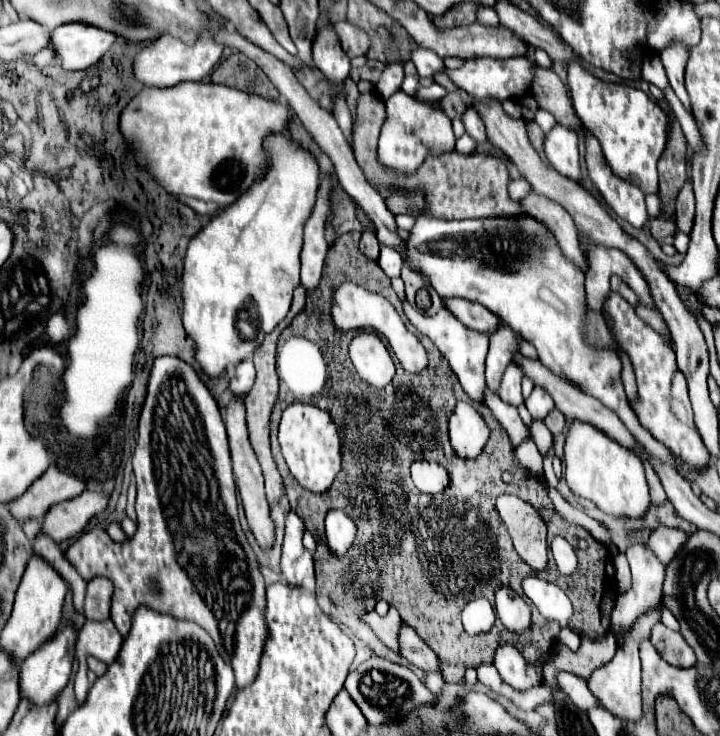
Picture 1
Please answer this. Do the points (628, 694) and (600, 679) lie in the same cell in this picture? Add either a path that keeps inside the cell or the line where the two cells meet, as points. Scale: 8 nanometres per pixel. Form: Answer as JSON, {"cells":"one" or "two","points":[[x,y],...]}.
{"cells":"one","points":[[614,686]]}

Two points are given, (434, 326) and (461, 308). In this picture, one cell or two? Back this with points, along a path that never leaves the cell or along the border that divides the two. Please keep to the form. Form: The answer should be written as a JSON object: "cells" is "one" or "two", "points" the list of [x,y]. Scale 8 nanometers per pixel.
{"cells":"two","points":[[445,308],[466,327],[483,334],[489,334]]}

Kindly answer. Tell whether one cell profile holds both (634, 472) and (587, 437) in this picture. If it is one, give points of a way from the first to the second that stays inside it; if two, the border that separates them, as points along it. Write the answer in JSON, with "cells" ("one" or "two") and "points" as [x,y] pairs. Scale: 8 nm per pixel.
{"cells":"one","points":[[631,472]]}

